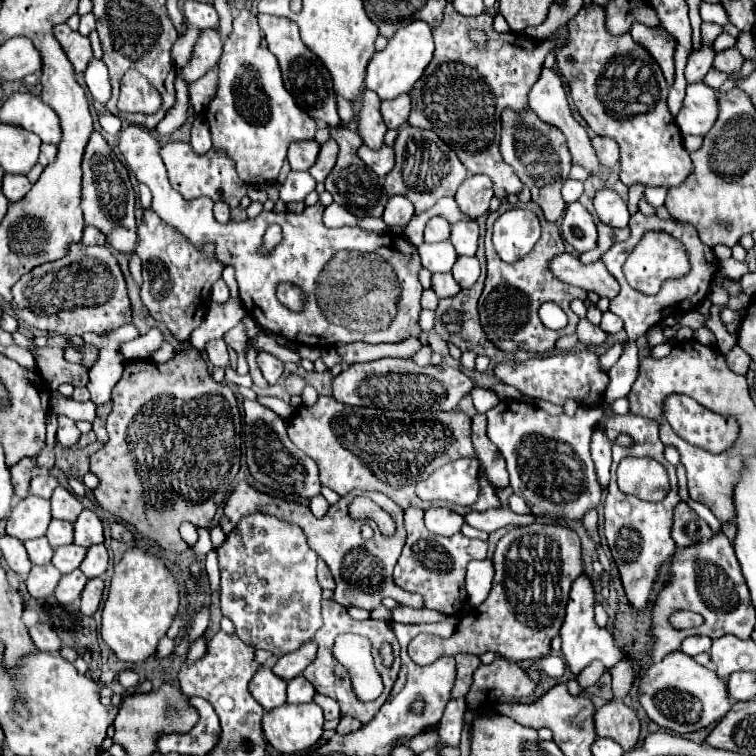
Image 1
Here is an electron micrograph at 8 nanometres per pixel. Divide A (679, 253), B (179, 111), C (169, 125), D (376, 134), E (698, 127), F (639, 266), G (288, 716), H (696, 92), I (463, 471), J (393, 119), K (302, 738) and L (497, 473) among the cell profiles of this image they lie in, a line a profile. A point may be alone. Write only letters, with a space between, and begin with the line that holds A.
A F
B C
D
E H
G K
I
J
L

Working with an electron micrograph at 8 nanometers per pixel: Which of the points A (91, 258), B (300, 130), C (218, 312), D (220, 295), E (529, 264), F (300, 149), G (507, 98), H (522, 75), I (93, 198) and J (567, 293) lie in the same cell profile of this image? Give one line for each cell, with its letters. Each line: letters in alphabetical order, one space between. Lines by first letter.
A
B
C
D
E J
F
G H
I

